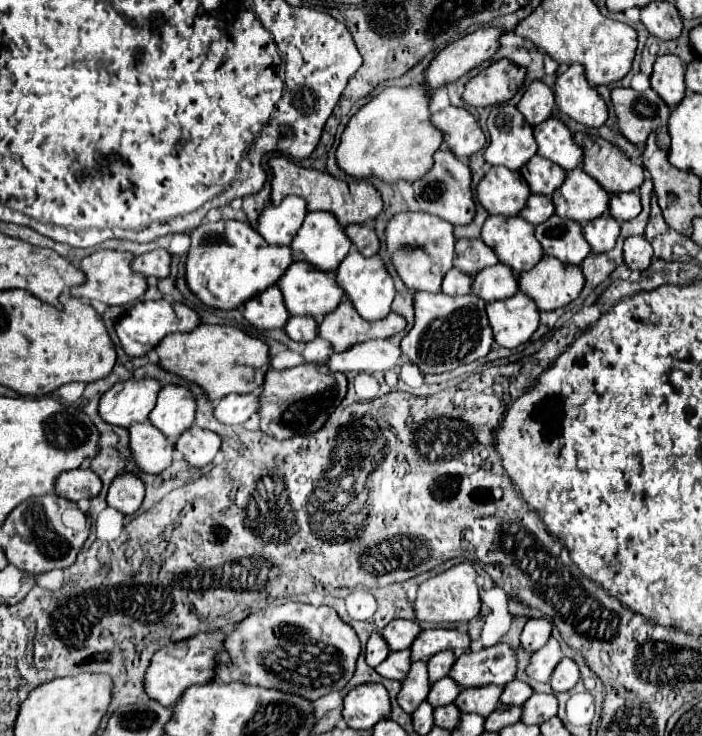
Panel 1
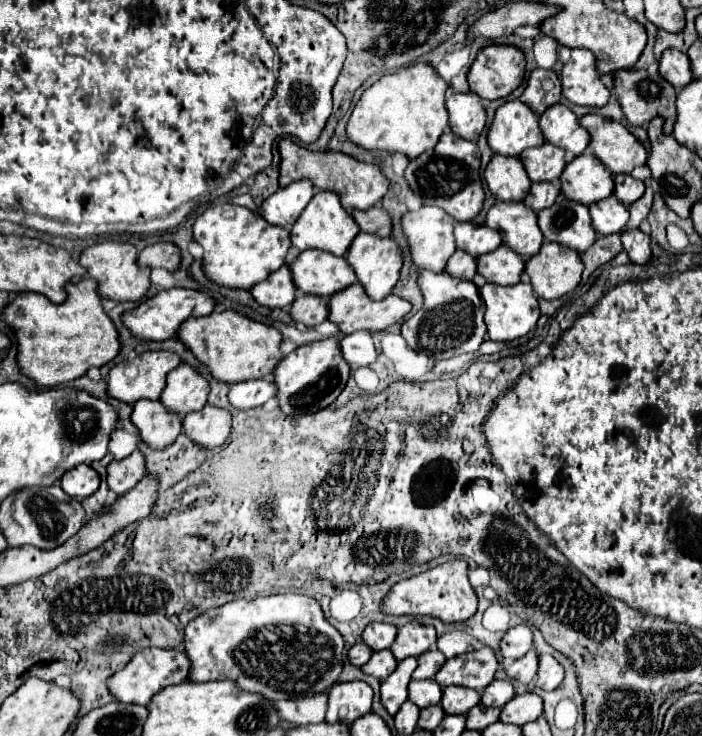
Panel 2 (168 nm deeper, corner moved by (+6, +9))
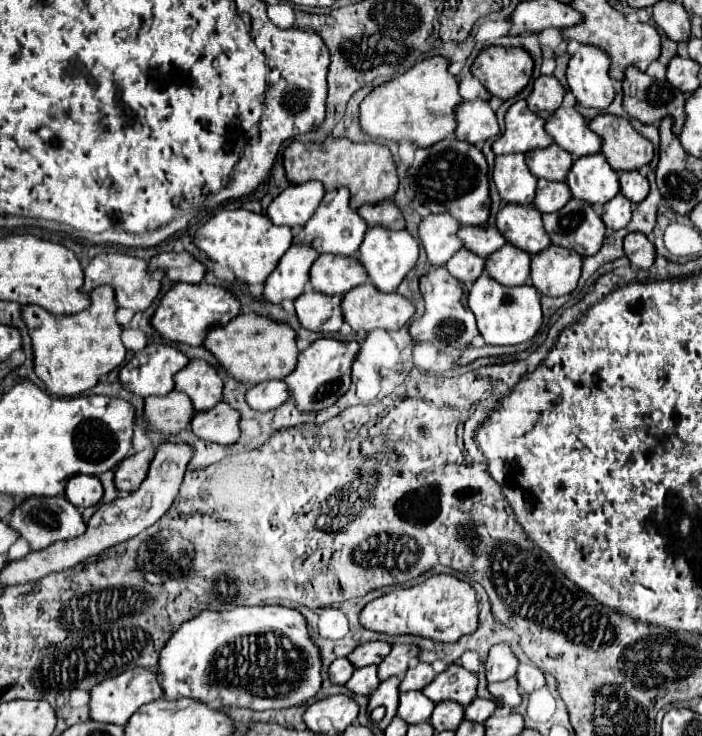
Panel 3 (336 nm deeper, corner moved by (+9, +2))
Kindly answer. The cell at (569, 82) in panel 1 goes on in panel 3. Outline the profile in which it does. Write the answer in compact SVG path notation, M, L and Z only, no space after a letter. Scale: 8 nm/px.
M593 45L579 47L567 67L567 83L577 105L595 107L599 111L605 111L611 105L615 91L607 69L609 57L605 51Z

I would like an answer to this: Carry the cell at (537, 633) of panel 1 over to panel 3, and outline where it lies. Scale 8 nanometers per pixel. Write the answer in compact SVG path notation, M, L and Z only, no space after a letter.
M507 643L493 645L489 651L489 657L485 661L487 681L493 683L493 681L503 681L503 679L513 677L517 673L517 665L519 665L519 661L517 661L511 645L507 645Z

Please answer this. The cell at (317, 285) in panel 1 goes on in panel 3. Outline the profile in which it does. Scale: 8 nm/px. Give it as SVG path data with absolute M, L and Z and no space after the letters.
M319 255L319 259L311 265L309 281L319 293L345 295L367 279L365 271L361 271L361 263L357 263L355 257Z

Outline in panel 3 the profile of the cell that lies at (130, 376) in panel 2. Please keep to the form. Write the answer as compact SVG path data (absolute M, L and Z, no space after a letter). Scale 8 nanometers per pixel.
M153 343L143 351L137 351L135 357L121 367L119 381L125 391L149 397L149 395L169 395L175 389L173 375L181 371L189 359L171 345Z

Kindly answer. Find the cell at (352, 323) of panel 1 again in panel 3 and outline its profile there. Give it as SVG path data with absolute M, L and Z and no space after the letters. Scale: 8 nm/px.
M367 281L363 285L357 285L351 289L341 303L343 309L343 319L353 327L353 331L373 331L373 329L385 329L385 331L395 331L401 329L415 313L415 307L409 299L397 295L397 293L385 293L381 295L379 291L373 291L373 285Z

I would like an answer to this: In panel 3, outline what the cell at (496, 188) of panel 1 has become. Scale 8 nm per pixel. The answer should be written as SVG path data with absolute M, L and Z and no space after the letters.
M521 153L497 157L493 167L493 181L503 203L529 205L533 201L537 179L529 173Z

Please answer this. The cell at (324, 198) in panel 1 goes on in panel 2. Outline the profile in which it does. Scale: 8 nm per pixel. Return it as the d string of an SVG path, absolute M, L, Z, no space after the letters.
M290 138L280 140L278 144L282 162L280 162L280 186L288 186L290 182L308 178L312 184L320 190L332 190L340 196L342 206L352 212L352 210L368 210L374 204L382 200L382 196L388 192L388 178L382 174L382 170L376 164L366 164L358 162L356 158L344 154L344 152L332 152L332 150L322 150L322 152L312 152L308 148L298 146Z

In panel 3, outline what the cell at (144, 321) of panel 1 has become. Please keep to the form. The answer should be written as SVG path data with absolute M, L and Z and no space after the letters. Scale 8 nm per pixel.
M175 283L161 299L161 305L151 317L151 327L167 341L171 343L187 343L187 345L201 345L203 337L207 335L207 329L211 325L225 325L233 317L239 315L239 301L229 295L225 289L207 285L207 283L197 283L197 285L187 285L187 283Z

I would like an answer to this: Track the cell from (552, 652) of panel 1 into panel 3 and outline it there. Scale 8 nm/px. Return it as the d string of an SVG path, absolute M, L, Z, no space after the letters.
M509 677L499 683L489 683L489 691L497 701L501 701L503 705L507 705L511 709L519 707L519 703L521 703L521 689L519 689L515 677Z

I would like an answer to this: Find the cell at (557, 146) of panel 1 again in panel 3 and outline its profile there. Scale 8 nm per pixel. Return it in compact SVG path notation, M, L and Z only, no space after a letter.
M559 107L545 121L545 131L553 137L555 145L573 157L585 157L601 149L601 139L587 127L587 121L575 109Z

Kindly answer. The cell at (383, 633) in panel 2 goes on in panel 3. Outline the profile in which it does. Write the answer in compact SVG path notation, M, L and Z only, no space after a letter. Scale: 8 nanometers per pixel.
M367 641L359 645L355 651L351 651L349 659L353 661L355 667L379 665L387 657L389 651L391 651L391 645L387 641Z

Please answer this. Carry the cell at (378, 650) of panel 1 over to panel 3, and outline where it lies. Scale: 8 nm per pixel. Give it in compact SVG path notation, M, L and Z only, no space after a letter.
M341 657L341 659L335 659L329 667L329 677L333 683L347 683L347 679L351 679L355 667L353 663L347 659L347 657Z

